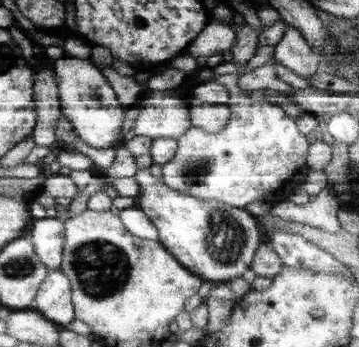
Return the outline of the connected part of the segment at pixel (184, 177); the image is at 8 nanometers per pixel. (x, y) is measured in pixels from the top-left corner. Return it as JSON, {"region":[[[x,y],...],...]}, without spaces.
{"region":[[[234,73],[234,75],[217,75],[213,77],[214,81],[220,83],[227,87],[229,91],[229,100],[227,106],[230,108],[231,116],[229,117],[226,127],[222,128],[222,131],[218,133],[205,131],[204,128],[194,127],[191,125],[189,129],[186,130],[186,133],[182,134],[182,137],[177,139],[177,153],[175,156],[168,162],[165,163],[162,168],[162,177],[166,184],[169,184],[170,187],[177,189],[180,192],[184,192],[186,195],[197,196],[198,199],[210,200],[216,199],[222,203],[230,204],[232,207],[244,208],[248,203],[253,201],[266,201],[266,203],[277,204],[278,201],[286,200],[286,197],[290,197],[292,193],[296,191],[296,187],[300,185],[300,181],[304,179],[304,175],[308,173],[311,169],[308,169],[308,137],[302,133],[300,126],[298,126],[297,120],[293,117],[289,117],[284,110],[282,110],[281,104],[292,104],[294,101],[288,99],[285,95],[280,94],[274,89],[254,89],[254,91],[244,91],[236,87],[236,81],[238,81],[240,75]]]}

